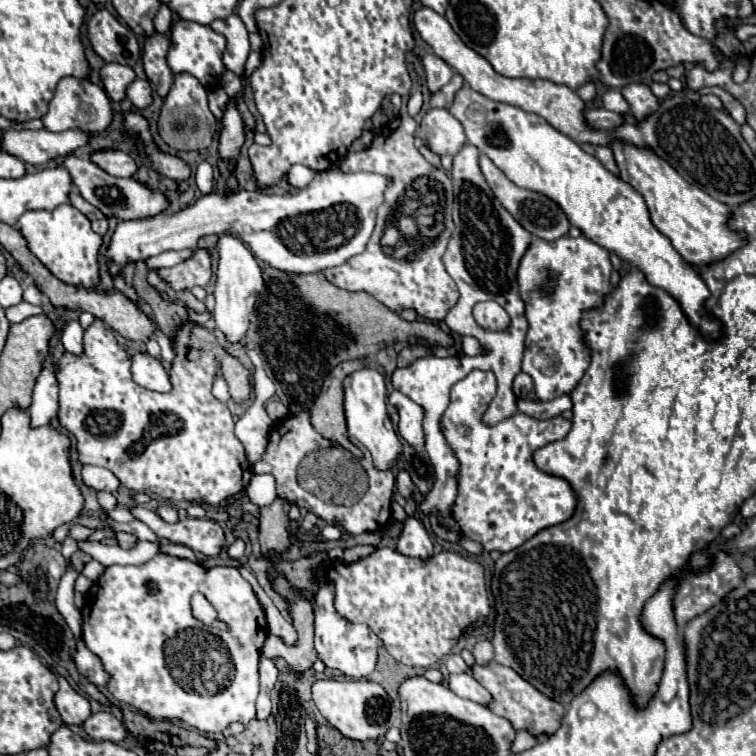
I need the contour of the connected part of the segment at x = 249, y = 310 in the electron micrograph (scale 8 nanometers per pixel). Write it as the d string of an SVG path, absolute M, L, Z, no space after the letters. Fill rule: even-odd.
M225 233L219 243L219 267L217 267L217 281L215 281L215 309L213 319L217 327L225 333L227 343L241 343L247 335L249 321L255 314L255 303L259 294L265 289L262 270L253 253L233 235Z

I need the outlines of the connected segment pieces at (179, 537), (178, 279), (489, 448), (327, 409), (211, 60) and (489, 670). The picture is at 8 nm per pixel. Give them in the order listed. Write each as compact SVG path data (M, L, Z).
M141 505L133 507L131 513L133 513L135 519L149 525L159 539L169 539L171 543L185 545L193 551L203 553L205 557L217 557L221 553L221 549L225 547L223 529L207 517L205 519L187 517L179 523L169 525L153 509L147 509L147 507L141 507Z
M195 247L193 255L175 267L161 267L157 269L157 275L173 289L173 291L191 291L195 285L207 287L211 281L211 253L207 249Z
M471 371L465 379L457 381L451 389L451 405L443 415L443 433L461 463L459 495L453 503L453 515L461 531L467 539L481 543L485 551L505 553L517 549L541 529L571 519L577 507L577 493L567 479L549 475L533 463L533 453L541 445L563 439L571 429L571 421L561 415L539 421L517 413L489 427L481 423L481 417L493 395L493 371Z
M345 361L339 363L325 379L319 397L315 399L315 405L311 409L311 423L313 427L327 439L339 443L341 447L349 449L353 455L361 457L361 451L349 441L347 435L347 423L343 413L343 379L351 375L353 371L359 371L365 367L363 361Z
M181 19L171 27L169 39L171 39L171 49L167 55L167 63L175 75L189 73L189 75L197 77L199 83L205 87L213 87L219 83L221 75L227 71L223 65L223 59L221 59L223 51L225 51L225 37L223 35L215 33L207 25L199 25L199 23Z
M489 663L487 667L473 665L471 671L473 671L473 677L493 695L493 703L489 705L489 709L493 713L509 719L515 729L529 729L535 735L539 735L539 733L553 735L559 729L559 721L565 715L565 707L561 703L557 703L555 699L541 695L541 691L537 691L529 681L521 679L521 675L517 675L511 667L503 667L499 663Z

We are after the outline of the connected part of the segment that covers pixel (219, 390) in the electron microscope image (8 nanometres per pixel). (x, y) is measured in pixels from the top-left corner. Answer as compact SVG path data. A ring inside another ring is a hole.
M217 377L217 379L215 379L215 383L213 383L213 395L215 395L219 401L223 401L223 403L229 400L229 387L227 387L227 383L225 383L223 377Z

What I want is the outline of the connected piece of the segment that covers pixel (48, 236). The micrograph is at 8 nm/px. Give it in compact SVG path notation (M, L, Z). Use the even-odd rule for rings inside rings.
M65 203L53 211L27 211L19 219L21 233L27 239L33 255L63 283L93 289L99 281L97 253L103 239L91 231L89 219L73 205Z

